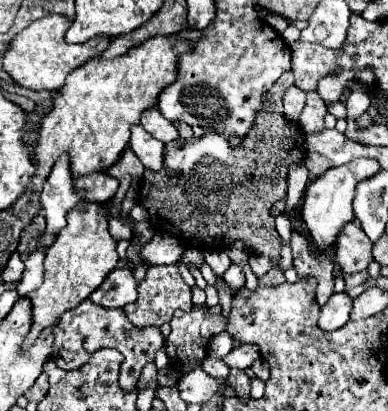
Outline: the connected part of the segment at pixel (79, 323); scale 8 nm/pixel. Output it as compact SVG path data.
M88 299L60 317L60 323L54 327L54 337L56 339L52 347L52 359L56 359L56 365L60 365L66 371L82 367L94 355L96 349L118 349L124 355L124 363L120 369L120 385L124 389L132 389L136 385L142 367L154 361L156 351L164 345L164 337L159 328L150 326L138 329L132 323L128 323L128 317L122 309L104 311L104 307L94 307L94 303Z

